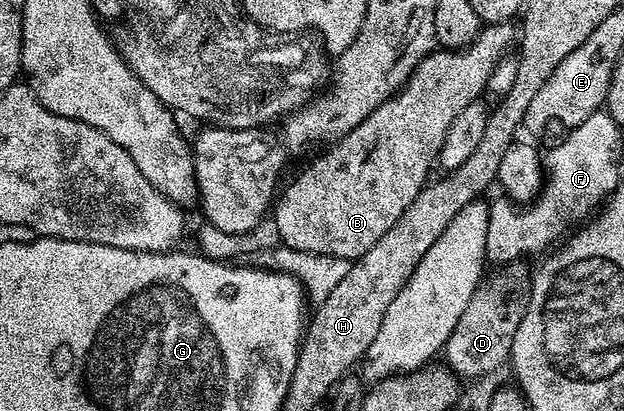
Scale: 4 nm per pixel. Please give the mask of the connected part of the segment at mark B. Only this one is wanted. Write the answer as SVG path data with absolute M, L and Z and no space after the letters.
M511 22L487 24L480 29L478 38L467 49L444 50L439 48L428 54L426 58L423 58L418 68L411 73L411 78L398 94L382 102L369 116L365 116L365 120L361 120L361 124L357 124L357 128L350 130L344 138L340 138L338 142L328 145L324 149L327 151L320 158L315 158L308 164L307 171L304 174L297 175L287 187L284 185L273 208L273 217L277 224L280 243L288 251L296 254L329 254L335 260L354 260L369 252L373 248L373 244L377 244L377 240L381 240L381 236L385 236L385 232L389 232L389 228L393 228L393 224L397 224L397 220L401 220L401 212L405 212L405 208L409 208L409 204L413 204L413 200L417 200L417 192L421 192L423 187L427 185L429 181L427 173L430 172L431 166L433 170L433 167L436 165L441 152L441 144L445 144L445 136L447 135L449 124L453 124L453 120L466 106L480 101L484 97L483 94L487 90L487 81L493 76L493 68L499 62L504 61L506 54L503 53L510 46L512 49L516 45L517 30L516 27L515 30L513 27L514 25Z

